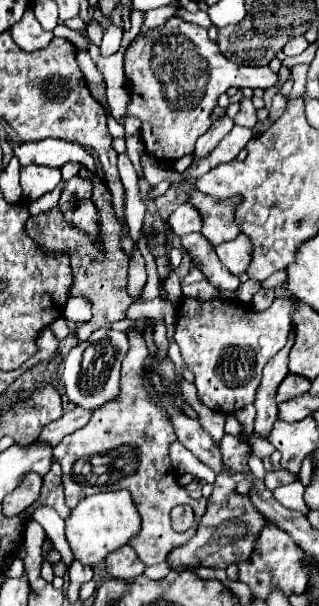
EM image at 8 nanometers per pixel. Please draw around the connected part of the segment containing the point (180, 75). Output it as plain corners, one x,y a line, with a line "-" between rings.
173,16
163,26
149,28
147,32
137,36
129,44
129,48
125,50
123,72
125,72
125,82
127,82
127,88
129,88
129,94
137,94
143,100
143,106
145,106
145,112
147,112
147,122
151,124
151,136
143,136
145,138
143,146
151,156
155,156
161,162
179,160
187,154
193,154
195,140
209,130
211,112
217,106
217,98
221,94
225,94
227,88
249,86
249,88
269,90
269,88
279,84
279,74
271,72
269,66
251,68
251,66
237,66
237,64
229,62
219,52
219,46
207,38
205,28
201,28
197,24
191,24
191,22
185,22
179,16

